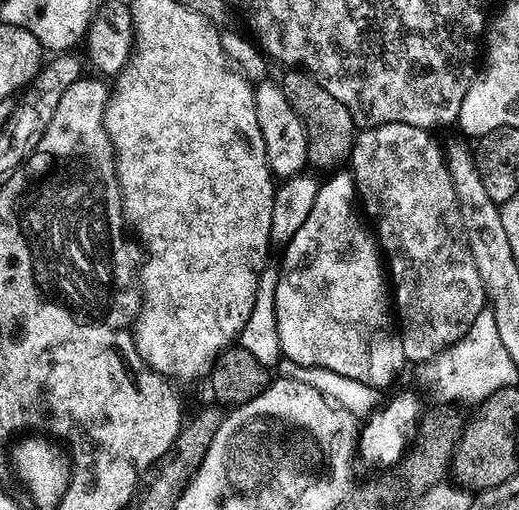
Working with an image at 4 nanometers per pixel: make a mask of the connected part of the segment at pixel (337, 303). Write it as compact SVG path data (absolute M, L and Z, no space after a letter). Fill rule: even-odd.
M336 171L329 177L332 178L323 182L318 195L314 195L310 215L306 215L302 227L294 231L294 239L290 239L283 250L284 265L292 270L289 273L281 272L276 283L275 340L280 341L280 349L289 357L292 365L334 371L384 391L399 375L400 368L405 368L406 362L398 325L390 312L390 285L382 264L382 253L369 226L360 222L356 180L351 172Z

